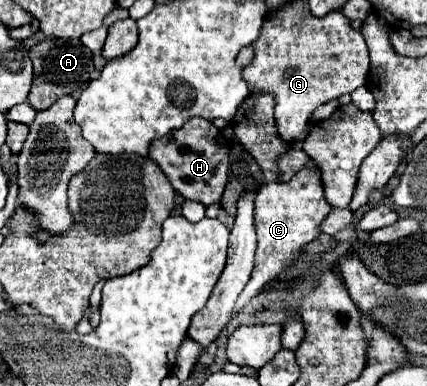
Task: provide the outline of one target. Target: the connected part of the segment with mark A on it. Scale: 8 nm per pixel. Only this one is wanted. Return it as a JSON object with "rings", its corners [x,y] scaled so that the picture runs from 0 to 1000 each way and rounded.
{"rings":[[[110,101],[110,106],[87,111],[68,132],[68,142],[73,142],[77,174],[82,174],[77,225],[68,241],[68,272],[87,288],[115,282],[148,246],[190,241],[222,194],[218,137],[213,137],[213,127],[194,122],[194,111],[185,101]]]}

